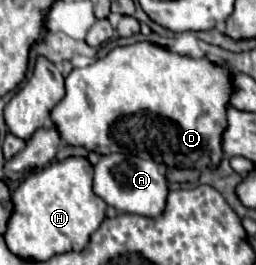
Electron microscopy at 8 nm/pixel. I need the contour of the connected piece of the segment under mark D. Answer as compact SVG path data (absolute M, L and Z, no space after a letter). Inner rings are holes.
M138 42L138 44L132 44L132 46L122 46L122 48L114 48L110 50L104 58L96 60L94 64L86 66L86 68L76 68L72 70L68 76L66 76L66 96L58 102L58 106L54 106L54 110L50 112L50 120L54 124L54 128L58 130L62 142L66 146L82 146L86 148L88 152L96 152L100 156L106 156L106 154L114 154L114 152L120 152L120 154L134 154L138 158L152 158L156 162L164 162L166 166L178 166L178 168L204 168L204 166L216 166L220 162L220 158L224 156L222 154L222 134L224 134L224 128L226 128L226 108L228 108L228 98L232 94L232 76L230 76L230 70L224 66L224 64L214 64L210 62L208 58L198 58L198 60L192 60L192 58L186 58L186 56L180 56L180 54L174 54L162 46L154 46L150 42Z

